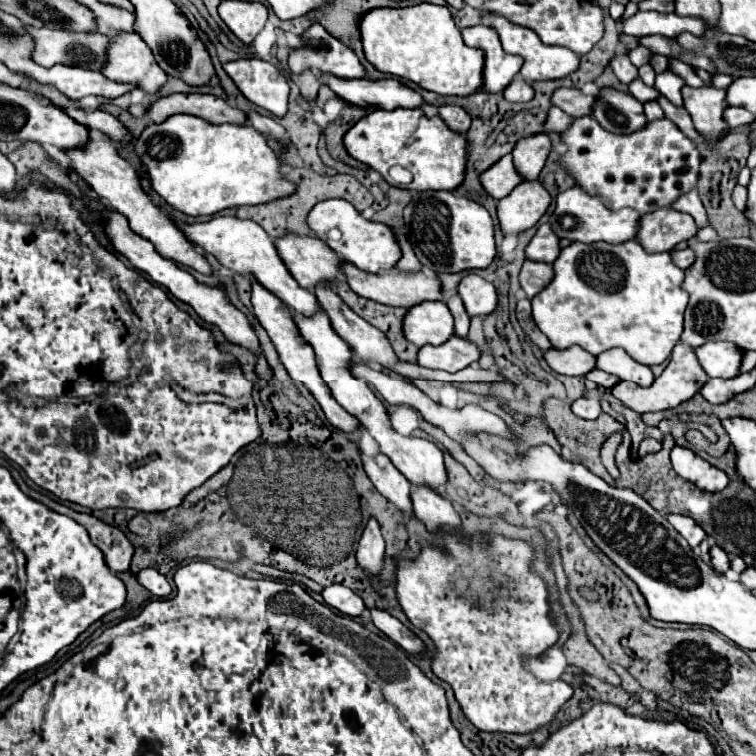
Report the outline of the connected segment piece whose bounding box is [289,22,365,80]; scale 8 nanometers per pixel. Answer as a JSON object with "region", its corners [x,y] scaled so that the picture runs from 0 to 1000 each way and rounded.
{"region":[[[414,29],[409,37],[403,37],[396,50],[398,61],[385,63],[382,69],[385,98],[422,93],[459,106],[483,103],[483,93],[464,63],[443,53],[422,29]]]}

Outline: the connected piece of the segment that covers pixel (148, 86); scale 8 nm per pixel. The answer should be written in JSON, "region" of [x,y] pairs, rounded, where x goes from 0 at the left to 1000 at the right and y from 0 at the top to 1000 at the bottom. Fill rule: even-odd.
{"region":[[[157,45],[147,53],[136,98],[152,108],[176,111],[194,124],[208,124],[221,108],[221,98],[210,90],[200,63],[181,45]]]}

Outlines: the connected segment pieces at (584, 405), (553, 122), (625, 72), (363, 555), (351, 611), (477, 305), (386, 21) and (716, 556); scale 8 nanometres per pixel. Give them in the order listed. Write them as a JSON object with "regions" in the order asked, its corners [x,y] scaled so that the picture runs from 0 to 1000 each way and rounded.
{"regions":[[[[766,526],[755,534],[755,542],[761,550],[774,553],[774,556],[787,556],[795,548],[792,529],[787,529],[787,526]]],[[[729,140],[718,169],[721,169],[721,175],[742,175],[745,169],[750,169],[750,161],[755,161],[755,153],[750,153],[750,151],[745,151],[745,146]]],[[[816,69],[816,71],[811,74],[808,90],[811,90],[813,101],[816,101],[821,108],[827,108],[827,111],[832,111],[832,108],[843,101],[843,90],[835,85],[832,74],[829,74],[829,71],[821,71],[821,69]]],[[[488,688],[475,714],[472,743],[488,762],[499,762],[507,754],[507,741],[509,741],[509,714],[501,704],[501,693],[496,688]]],[[[440,772],[440,775],[427,778],[425,788],[427,788],[433,802],[438,802],[438,804],[459,812],[459,815],[478,815],[483,807],[480,794],[467,780],[456,778],[451,772]]],[[[618,362],[610,368],[607,392],[615,402],[615,410],[620,418],[642,418],[655,410],[657,402],[657,386],[649,373],[639,370],[631,362]]],[[[557,3],[536,11],[493,11],[475,26],[483,77],[507,98],[544,106],[583,127],[618,127],[636,116],[639,69],[612,56],[591,8]]],[[[940,722],[940,749],[954,759],[964,754],[964,735],[951,722]]]]}

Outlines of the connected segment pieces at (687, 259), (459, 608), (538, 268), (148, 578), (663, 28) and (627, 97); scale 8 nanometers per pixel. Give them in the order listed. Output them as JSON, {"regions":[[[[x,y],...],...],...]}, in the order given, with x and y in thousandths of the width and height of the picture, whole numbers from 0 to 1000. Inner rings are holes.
{"regions":[[[[909,328],[909,331],[888,331],[885,336],[888,336],[890,349],[893,349],[893,352],[898,352],[901,357],[911,354],[911,352],[917,349],[917,344],[919,344],[919,336],[914,336],[914,333],[911,333],[911,328]]],[[[586,706],[586,713],[586,726],[565,722],[557,728],[552,741],[528,741],[525,751],[525,791],[530,804],[544,825],[565,836],[578,852],[581,865],[575,868],[573,889],[597,905],[615,947],[639,968],[700,971],[729,958],[745,931],[755,923],[758,913],[745,899],[708,899],[692,886],[687,873],[689,865],[713,868],[737,849],[737,833],[724,817],[726,802],[718,770],[700,757],[676,754],[676,725],[681,722],[681,714],[655,709],[649,712],[649,722],[642,722],[622,721],[598,706]]],[[[694,344],[689,362],[687,362],[687,373],[689,373],[689,381],[694,384],[697,394],[702,397],[708,389],[713,389],[729,373],[729,365],[731,365],[729,349]]],[[[192,751],[181,759],[181,767],[184,772],[189,772],[200,786],[210,788],[210,791],[218,791],[226,786],[226,775],[221,770],[221,765],[216,759],[210,759],[205,751]]],[[[861,13],[861,16],[843,16],[835,21],[827,34],[827,45],[835,48],[858,48],[858,45],[877,45],[882,50],[893,50],[901,42],[917,42],[927,48],[933,42],[933,32],[927,26],[917,22],[901,22],[890,17],[874,17]]],[[[800,114],[792,119],[792,127],[782,140],[782,151],[806,175],[829,177],[856,164],[848,135],[840,132],[832,122],[821,122],[808,114]]]]}

